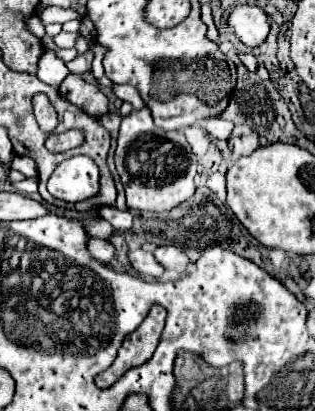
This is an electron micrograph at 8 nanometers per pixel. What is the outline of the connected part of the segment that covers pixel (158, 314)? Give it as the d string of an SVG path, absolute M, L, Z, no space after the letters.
M161 305L151 307L145 321L123 339L123 345L121 345L119 355L113 361L113 365L95 377L97 387L103 387L103 389L111 387L125 371L129 371L131 367L139 367L151 359L151 355L159 343L163 325L165 325L165 315L167 313Z

